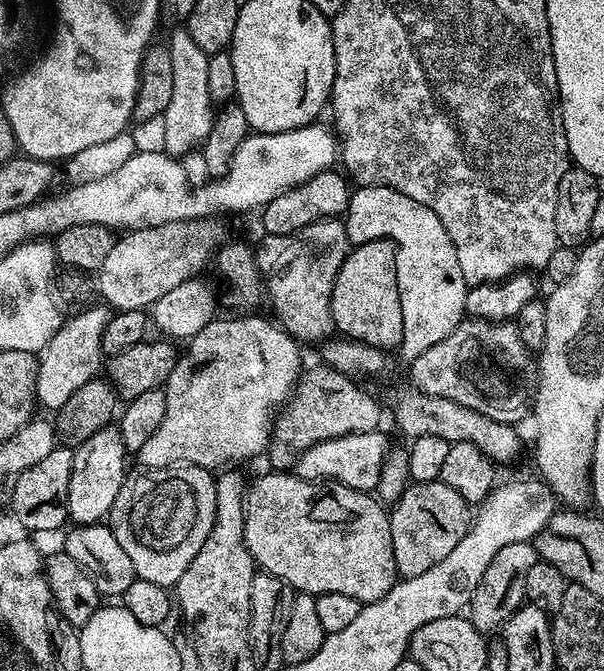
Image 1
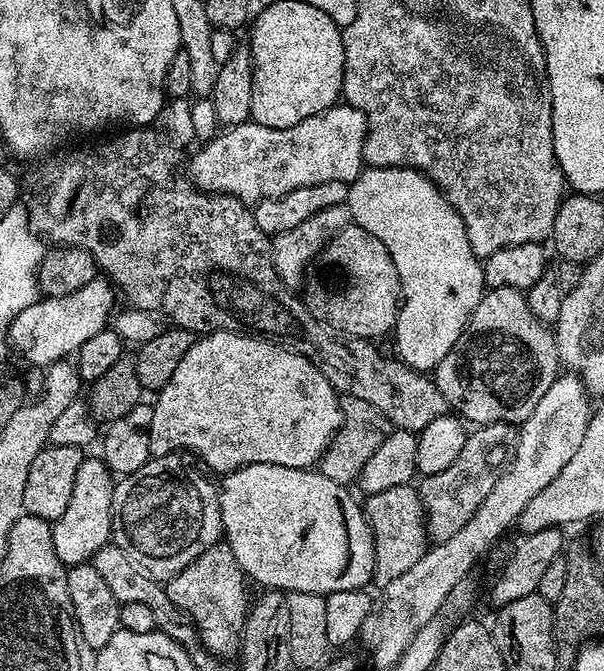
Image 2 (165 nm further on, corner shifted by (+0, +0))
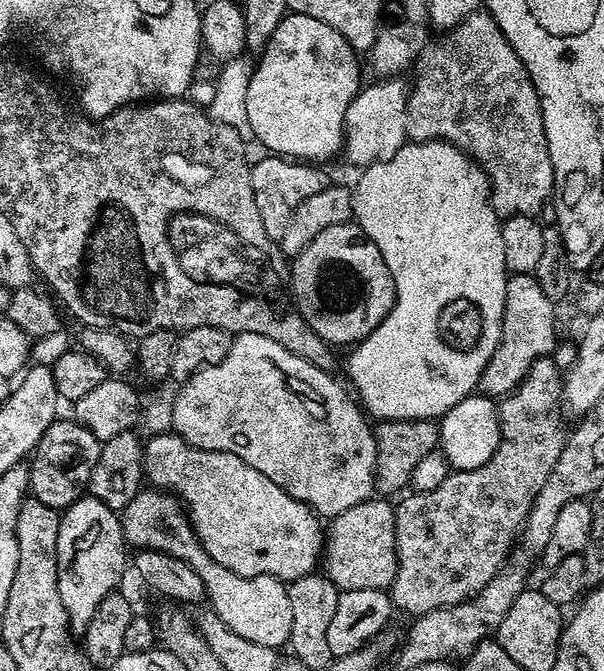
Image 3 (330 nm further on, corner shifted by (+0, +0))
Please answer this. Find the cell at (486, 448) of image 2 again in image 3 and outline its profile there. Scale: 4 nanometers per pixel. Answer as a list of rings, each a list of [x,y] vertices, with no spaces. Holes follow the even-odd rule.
[[[539,356],[534,362],[534,366],[530,366],[524,381],[499,401],[498,411],[500,413],[500,445],[498,450],[494,450],[494,454],[490,458],[490,462],[486,462],[486,466],[478,466],[478,470],[466,470],[465,472],[449,471],[448,477],[438,486],[434,486],[434,490],[412,492],[403,497],[405,500],[401,504],[395,505],[396,573],[394,574],[390,595],[393,605],[399,611],[401,608],[402,611],[409,612],[409,617],[425,616],[430,610],[438,610],[446,606],[466,602],[470,597],[479,594],[504,567],[506,557],[513,551],[514,545],[517,543],[520,529],[524,527],[524,520],[528,517],[528,511],[538,494],[538,490],[542,490],[546,478],[550,478],[550,470],[554,470],[554,462],[558,462],[558,454],[562,454],[564,449],[566,427],[564,428],[563,422],[560,421],[560,412],[562,413],[562,372],[561,369],[557,368],[555,359],[552,356]]]

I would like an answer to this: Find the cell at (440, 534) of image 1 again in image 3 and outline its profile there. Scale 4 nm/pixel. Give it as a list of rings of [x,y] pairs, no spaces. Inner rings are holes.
[[[373,498],[358,506],[350,506],[350,510],[342,510],[342,514],[331,517],[329,524],[332,525],[329,528],[327,525],[326,543],[322,553],[322,572],[341,592],[391,589],[396,573],[396,509],[384,500],[387,499]]]

